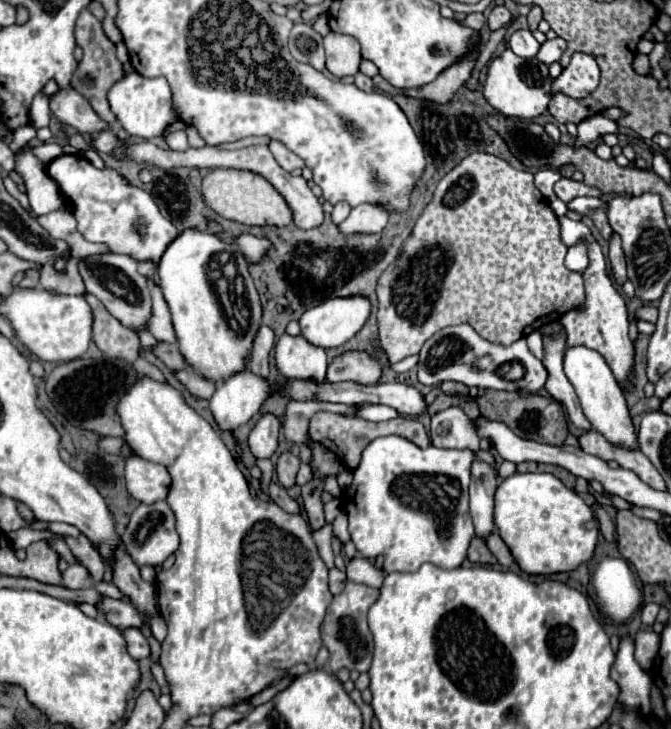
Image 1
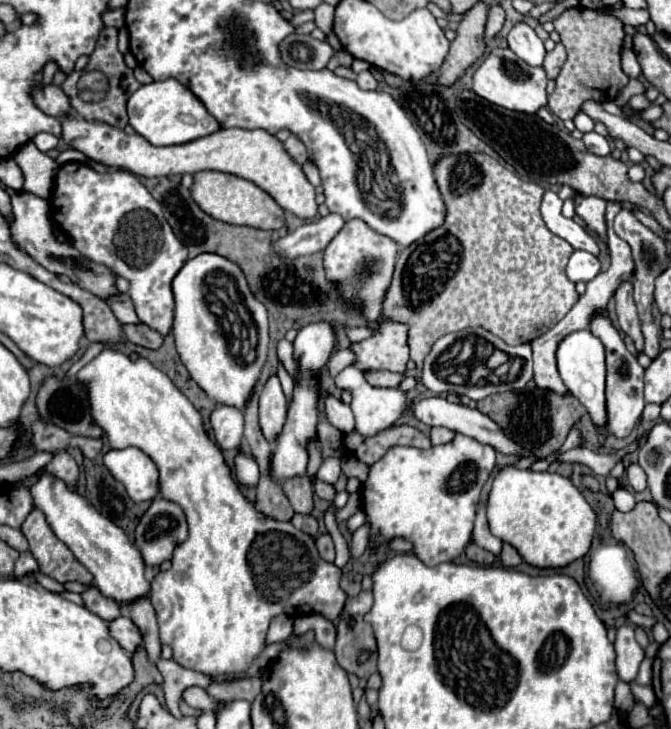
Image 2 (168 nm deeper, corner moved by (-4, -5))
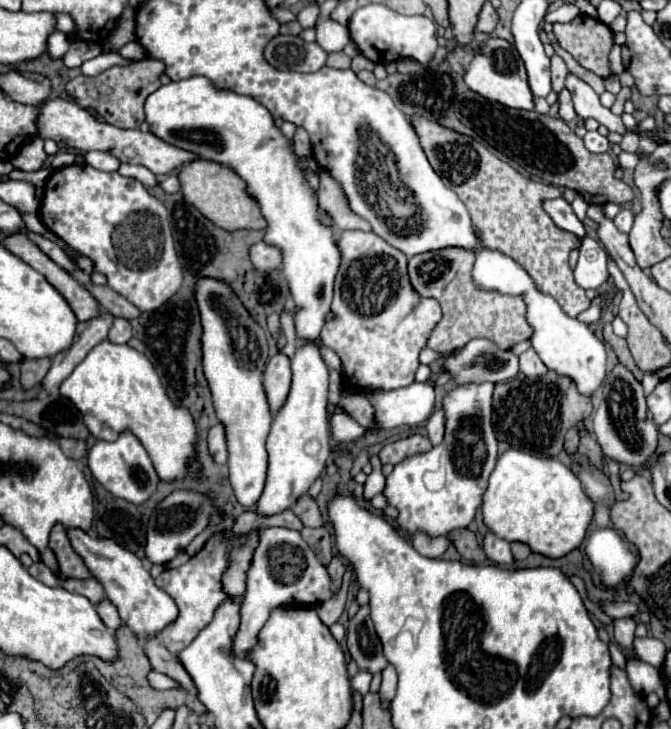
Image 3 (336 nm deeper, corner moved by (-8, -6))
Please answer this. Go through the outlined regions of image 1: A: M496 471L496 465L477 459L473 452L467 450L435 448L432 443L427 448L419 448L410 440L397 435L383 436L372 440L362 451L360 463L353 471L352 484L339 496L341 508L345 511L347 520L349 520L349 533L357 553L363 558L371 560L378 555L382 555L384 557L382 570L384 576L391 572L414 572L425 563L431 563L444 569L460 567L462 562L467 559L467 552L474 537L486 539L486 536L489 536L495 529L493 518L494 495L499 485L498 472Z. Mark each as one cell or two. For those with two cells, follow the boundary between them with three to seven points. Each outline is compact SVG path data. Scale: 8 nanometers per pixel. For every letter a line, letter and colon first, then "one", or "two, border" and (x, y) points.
A: two, border (476, 458), (469, 467), (470, 480), (468, 484), (468, 511), (476, 536)

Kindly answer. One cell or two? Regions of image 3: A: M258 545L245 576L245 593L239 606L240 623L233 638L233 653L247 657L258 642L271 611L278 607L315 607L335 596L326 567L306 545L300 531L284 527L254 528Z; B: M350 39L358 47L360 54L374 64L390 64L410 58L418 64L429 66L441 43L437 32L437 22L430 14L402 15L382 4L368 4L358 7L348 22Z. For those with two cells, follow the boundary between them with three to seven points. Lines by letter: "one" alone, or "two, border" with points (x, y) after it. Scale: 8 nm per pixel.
A: one
B: one

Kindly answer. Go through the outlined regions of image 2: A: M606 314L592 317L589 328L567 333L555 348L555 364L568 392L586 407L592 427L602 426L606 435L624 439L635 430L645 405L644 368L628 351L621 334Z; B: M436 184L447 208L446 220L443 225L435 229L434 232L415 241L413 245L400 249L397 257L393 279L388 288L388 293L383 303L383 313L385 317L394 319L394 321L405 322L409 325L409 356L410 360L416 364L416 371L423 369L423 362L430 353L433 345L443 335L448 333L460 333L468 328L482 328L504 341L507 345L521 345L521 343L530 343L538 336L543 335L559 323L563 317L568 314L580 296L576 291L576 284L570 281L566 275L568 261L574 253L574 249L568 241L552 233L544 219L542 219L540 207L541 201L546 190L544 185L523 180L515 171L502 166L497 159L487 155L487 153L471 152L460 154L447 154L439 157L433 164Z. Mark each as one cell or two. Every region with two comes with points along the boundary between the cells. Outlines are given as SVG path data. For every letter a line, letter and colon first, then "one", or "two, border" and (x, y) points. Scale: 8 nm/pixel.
A: two, border (589, 328), (604, 348), (605, 422), (602, 426)
B: one

